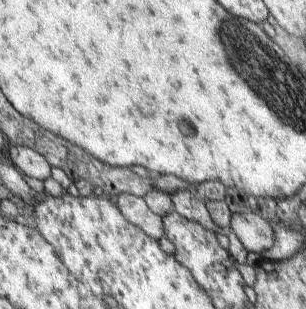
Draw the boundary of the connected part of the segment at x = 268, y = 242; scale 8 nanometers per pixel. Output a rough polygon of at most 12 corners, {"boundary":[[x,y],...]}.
{"boundary":[[260,210],[233,214],[231,228],[250,252],[276,244]]}

